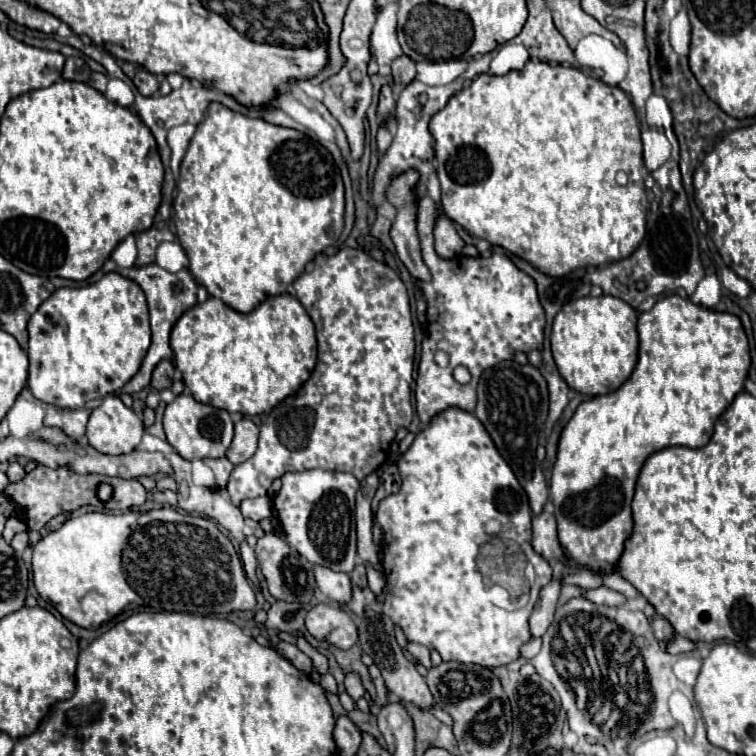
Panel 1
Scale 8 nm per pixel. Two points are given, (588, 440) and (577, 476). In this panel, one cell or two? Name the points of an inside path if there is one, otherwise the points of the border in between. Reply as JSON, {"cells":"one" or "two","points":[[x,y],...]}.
{"cells":"one","points":[[586,458]]}

